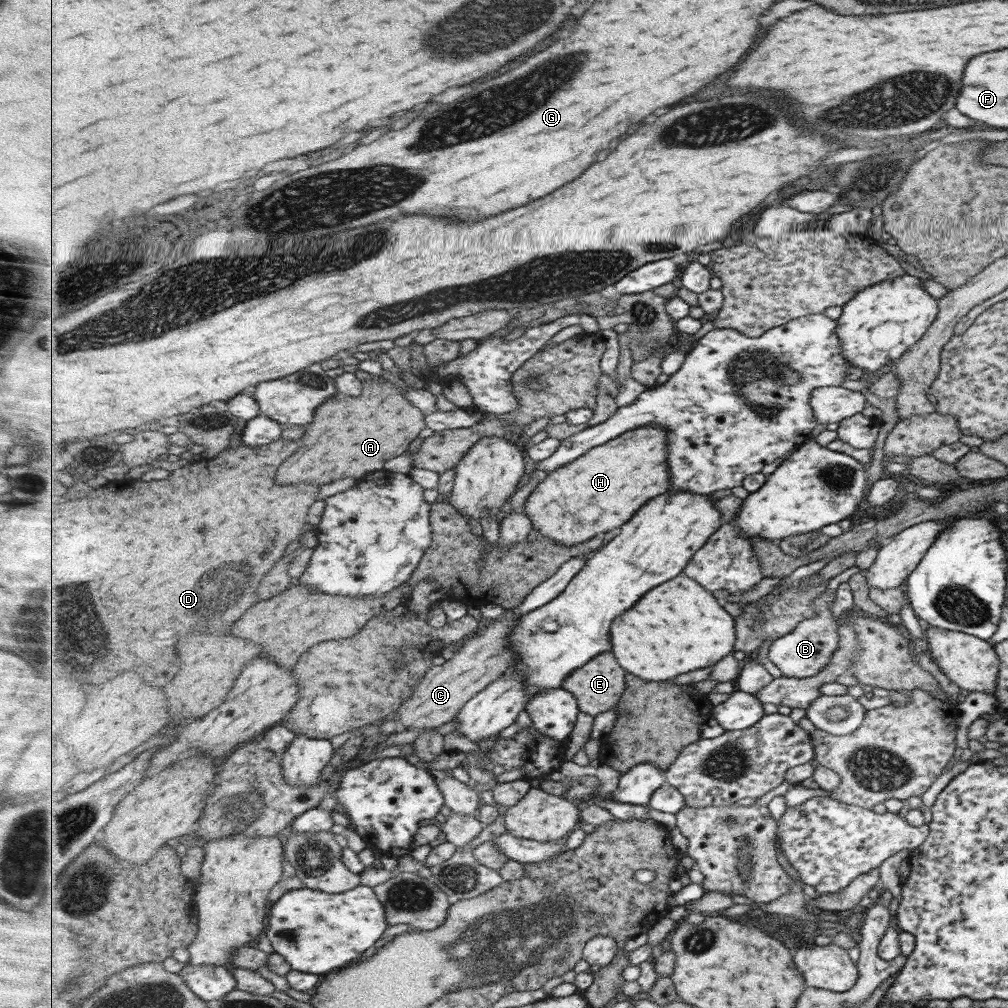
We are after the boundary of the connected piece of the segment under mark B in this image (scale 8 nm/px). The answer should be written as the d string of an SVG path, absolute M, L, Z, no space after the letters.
M852 564L852 566L843 570L841 574L837 574L837 576L833 576L827 580L827 590L825 590L823 594L819 594L819 596L811 602L812 608L816 611L816 616L810 620L800 622L791 634L785 634L785 636L777 638L777 640L770 645L767 656L769 660L780 669L783 677L813 677L813 675L819 672L821 667L825 666L825 663L829 661L829 657L837 644L837 627L839 624L834 620L828 609L831 601L834 599L834 592L837 586L842 582L847 582L848 578L856 572L864 576L866 569L858 569Z

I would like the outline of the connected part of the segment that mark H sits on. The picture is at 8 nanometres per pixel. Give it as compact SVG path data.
M649 424L629 430L607 444L588 450L571 464L555 470L550 475L546 474L530 494L523 513L531 518L534 528L540 534L563 546L577 546L595 538L601 532L621 528L652 498L671 492L673 482L668 470L668 440L669 432L665 428L661 428L659 424Z

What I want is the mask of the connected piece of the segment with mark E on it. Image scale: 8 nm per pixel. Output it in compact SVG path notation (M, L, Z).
M609 652L570 673L563 688L577 697L583 712L599 716L619 704L627 689L625 674L619 660Z

